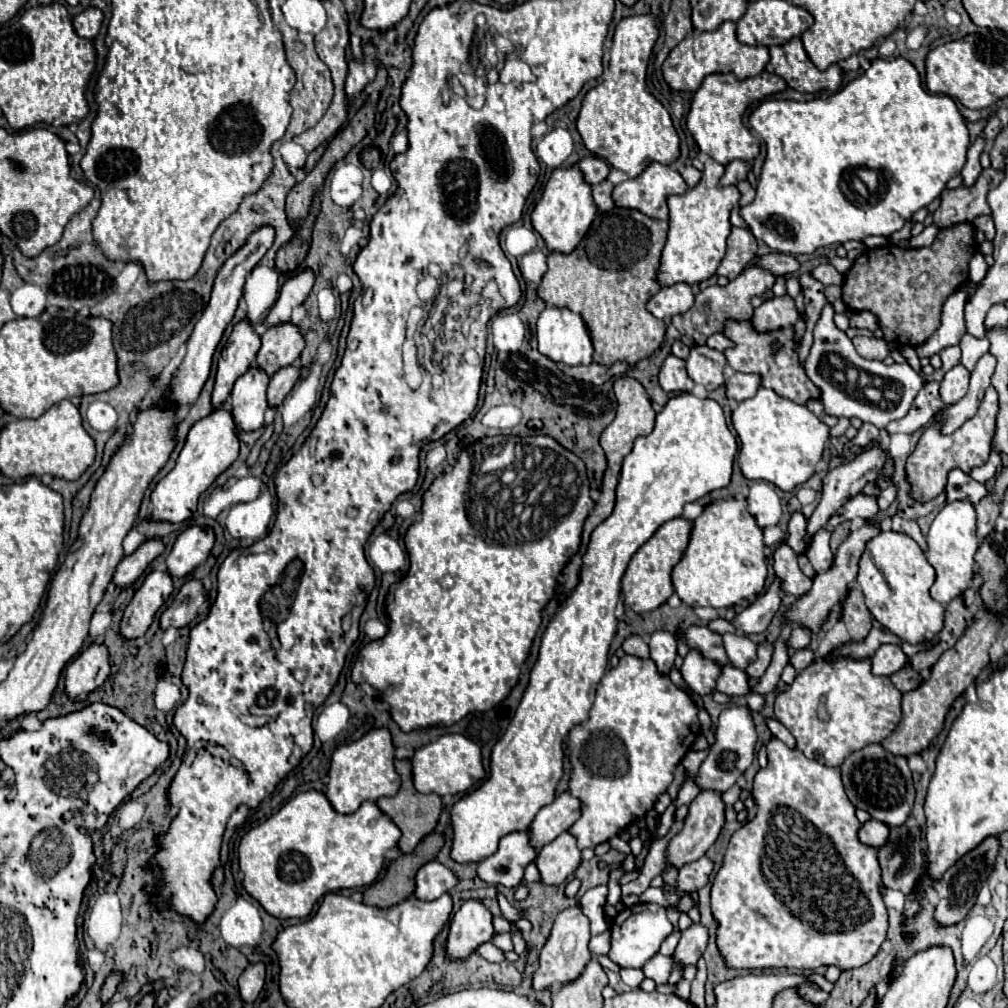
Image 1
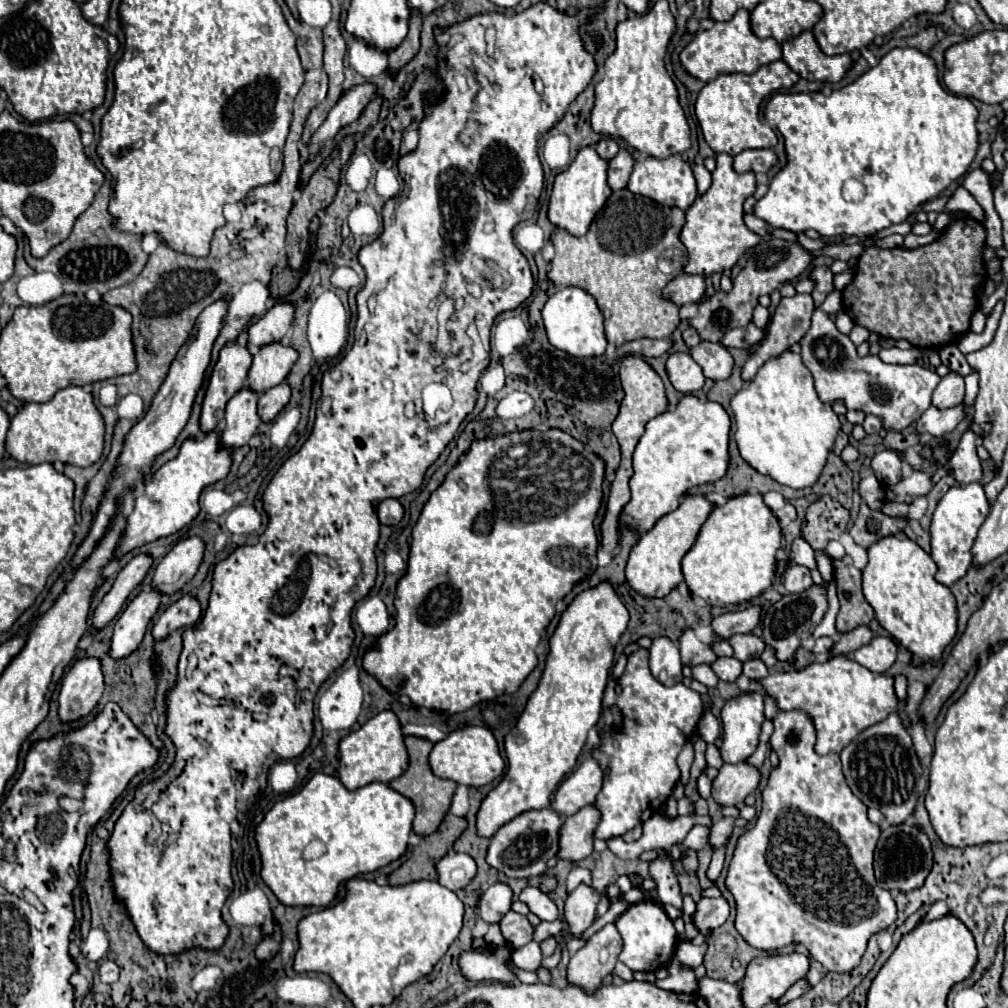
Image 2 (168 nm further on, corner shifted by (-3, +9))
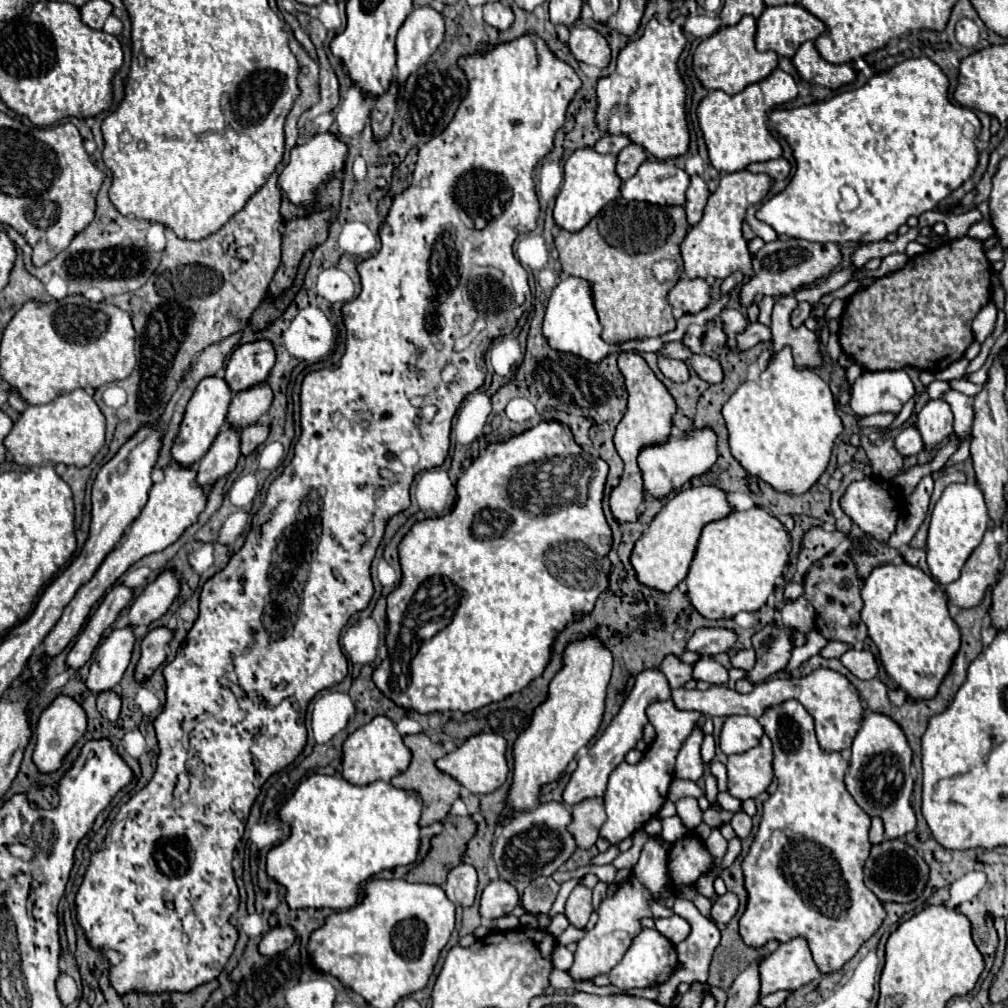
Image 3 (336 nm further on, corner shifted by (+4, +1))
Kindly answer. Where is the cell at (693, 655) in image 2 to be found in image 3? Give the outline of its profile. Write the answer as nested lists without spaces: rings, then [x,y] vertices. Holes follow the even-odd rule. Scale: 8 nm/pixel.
[[[669,654],[669,656],[661,662],[659,670],[667,676],[671,688],[679,688],[679,686],[683,686],[687,680],[691,680],[693,664],[687,664],[687,662],[683,662],[679,656]]]

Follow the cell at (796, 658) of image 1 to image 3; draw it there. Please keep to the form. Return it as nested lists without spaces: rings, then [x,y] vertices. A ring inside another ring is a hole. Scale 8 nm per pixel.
[[[829,642],[819,654],[823,656],[823,658],[839,658],[843,652],[847,652],[849,650],[849,646],[847,644],[843,644],[843,642]]]

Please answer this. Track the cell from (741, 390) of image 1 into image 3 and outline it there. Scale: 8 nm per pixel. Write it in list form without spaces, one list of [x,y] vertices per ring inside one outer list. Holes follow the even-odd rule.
[[[799,302],[799,306],[793,310],[791,314],[791,326],[793,328],[799,328],[807,318],[809,318],[809,312],[811,312],[811,304],[807,302]]]

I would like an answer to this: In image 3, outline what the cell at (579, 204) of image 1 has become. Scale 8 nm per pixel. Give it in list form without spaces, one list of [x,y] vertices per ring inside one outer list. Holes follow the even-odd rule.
[[[593,148],[575,150],[565,162],[565,182],[561,186],[561,192],[557,194],[553,208],[555,224],[567,232],[579,232],[607,202],[617,196],[619,186],[621,180],[617,180],[615,174],[615,156],[597,154]]]

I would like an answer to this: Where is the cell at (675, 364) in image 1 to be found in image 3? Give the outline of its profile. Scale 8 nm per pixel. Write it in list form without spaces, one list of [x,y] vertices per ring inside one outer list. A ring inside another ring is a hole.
[[[659,356],[659,368],[661,368],[663,376],[669,378],[671,382],[687,382],[689,380],[689,368],[683,360],[671,360],[671,358]]]

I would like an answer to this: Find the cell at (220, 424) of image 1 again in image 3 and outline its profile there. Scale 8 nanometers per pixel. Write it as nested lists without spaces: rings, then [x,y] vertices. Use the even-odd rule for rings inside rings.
[[[171,462],[169,466],[163,468],[165,472],[165,480],[159,482],[159,484],[153,484],[153,488],[149,490],[149,502],[145,504],[145,508],[141,510],[141,514],[135,518],[135,522],[129,526],[127,534],[123,536],[123,542],[121,546],[113,548],[103,564],[99,566],[99,570],[95,572],[95,576],[83,584],[77,594],[73,596],[73,600],[65,606],[63,610],[63,616],[61,620],[55,624],[55,628],[49,632],[49,636],[45,638],[43,642],[43,650],[45,650],[45,656],[53,658],[57,656],[69,642],[71,638],[81,630],[85,618],[89,616],[93,604],[97,604],[101,600],[101,596],[119,580],[119,576],[131,566],[135,564],[137,560],[141,560],[143,556],[147,554],[153,554],[153,552],[161,552],[165,550],[167,546],[171,546],[191,524],[197,522],[197,516],[201,514],[201,510],[205,508],[207,504],[207,488],[205,486],[199,486],[197,484],[197,472],[193,466],[183,466],[179,462]]]

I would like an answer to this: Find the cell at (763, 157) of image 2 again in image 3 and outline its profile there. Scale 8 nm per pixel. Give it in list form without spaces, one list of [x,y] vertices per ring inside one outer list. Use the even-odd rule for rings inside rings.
[[[775,158],[775,160],[767,160],[767,162],[753,162],[747,166],[749,172],[763,172],[773,180],[785,180],[789,176],[789,162],[785,158]]]

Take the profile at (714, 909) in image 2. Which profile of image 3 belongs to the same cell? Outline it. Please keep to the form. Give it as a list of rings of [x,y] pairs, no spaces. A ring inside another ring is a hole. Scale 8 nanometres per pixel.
[[[727,892],[725,896],[719,896],[713,902],[713,906],[711,906],[711,920],[717,922],[717,924],[727,924],[735,916],[737,908],[739,908],[737,896],[731,894],[731,892]]]

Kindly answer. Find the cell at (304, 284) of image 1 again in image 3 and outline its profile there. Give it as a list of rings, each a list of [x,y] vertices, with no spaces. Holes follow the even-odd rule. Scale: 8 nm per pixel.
[[[271,340],[245,342],[235,348],[227,368],[225,380],[233,392],[241,392],[263,382],[275,364],[275,346]]]

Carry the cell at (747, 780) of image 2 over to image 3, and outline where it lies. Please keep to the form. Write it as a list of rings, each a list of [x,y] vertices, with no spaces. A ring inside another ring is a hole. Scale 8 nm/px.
[[[767,734],[759,744],[739,756],[729,756],[727,762],[727,792],[737,800],[755,798],[767,790],[773,778],[771,740]]]

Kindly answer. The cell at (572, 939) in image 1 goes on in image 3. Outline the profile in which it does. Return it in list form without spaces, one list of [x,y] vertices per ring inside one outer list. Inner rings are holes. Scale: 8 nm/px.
[[[577,884],[565,904],[565,916],[567,920],[577,926],[577,928],[585,928],[585,924],[589,922],[589,916],[593,912],[591,906],[591,890]]]

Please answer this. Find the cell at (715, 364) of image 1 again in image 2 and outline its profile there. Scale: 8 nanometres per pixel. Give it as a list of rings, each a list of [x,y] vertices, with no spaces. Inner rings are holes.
[[[700,342],[690,350],[692,358],[700,364],[702,372],[706,378],[712,380],[726,380],[732,374],[734,360],[730,352],[722,344],[712,344],[712,342]]]

